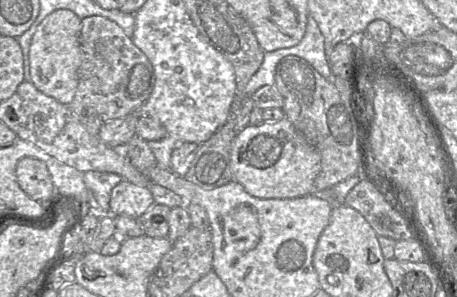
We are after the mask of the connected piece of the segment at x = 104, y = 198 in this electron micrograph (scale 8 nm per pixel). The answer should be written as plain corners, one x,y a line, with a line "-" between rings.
85,172
84,183
89,190
90,212
109,213
111,192
121,181
123,178
115,173

